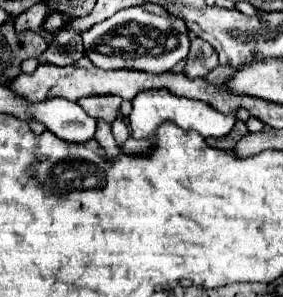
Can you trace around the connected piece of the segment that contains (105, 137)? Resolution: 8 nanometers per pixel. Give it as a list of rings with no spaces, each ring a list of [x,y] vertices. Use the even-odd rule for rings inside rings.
[[[99,120],[99,122],[97,122],[97,134],[95,134],[95,138],[97,138],[97,142],[99,142],[103,148],[107,148],[107,152],[111,152],[111,150],[119,150],[117,142],[113,140],[111,126],[109,126],[105,120]]]

